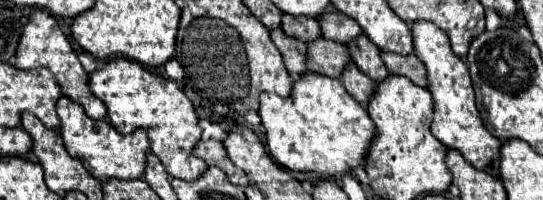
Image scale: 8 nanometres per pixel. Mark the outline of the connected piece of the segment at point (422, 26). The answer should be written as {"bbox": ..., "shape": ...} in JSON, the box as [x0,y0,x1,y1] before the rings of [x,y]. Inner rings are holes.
{"bbox":[411,21,501,177],"shape":[[[431,21],[411,23],[411,33],[413,33],[415,55],[419,59],[423,59],[423,65],[427,69],[427,83],[429,83],[427,91],[433,97],[431,133],[445,147],[457,149],[473,167],[497,177],[501,141],[485,129],[485,125],[479,117],[479,111],[475,107],[475,93],[473,93],[467,63],[451,51],[447,35],[439,27],[431,25]]]}

